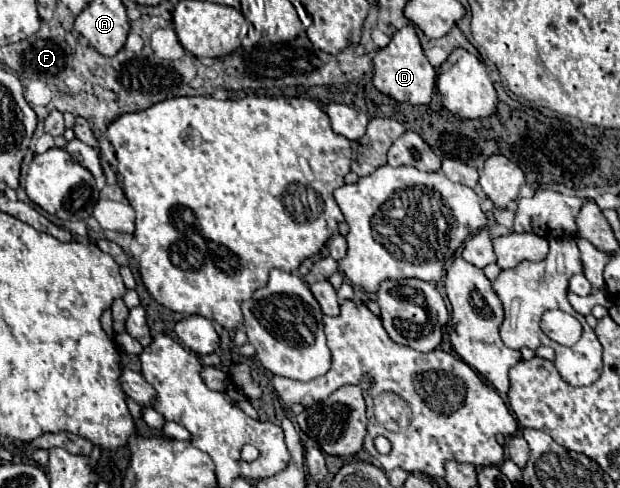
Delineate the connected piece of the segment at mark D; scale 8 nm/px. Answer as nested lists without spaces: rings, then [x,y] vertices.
[[[405,26],[399,32],[395,32],[391,42],[375,54],[373,64],[375,64],[373,84],[379,92],[395,98],[397,102],[407,102],[413,106],[421,106],[421,104],[431,102],[431,96],[435,92],[437,72],[431,66],[431,62],[427,60],[427,56],[423,54],[421,42],[419,42],[413,26]]]

